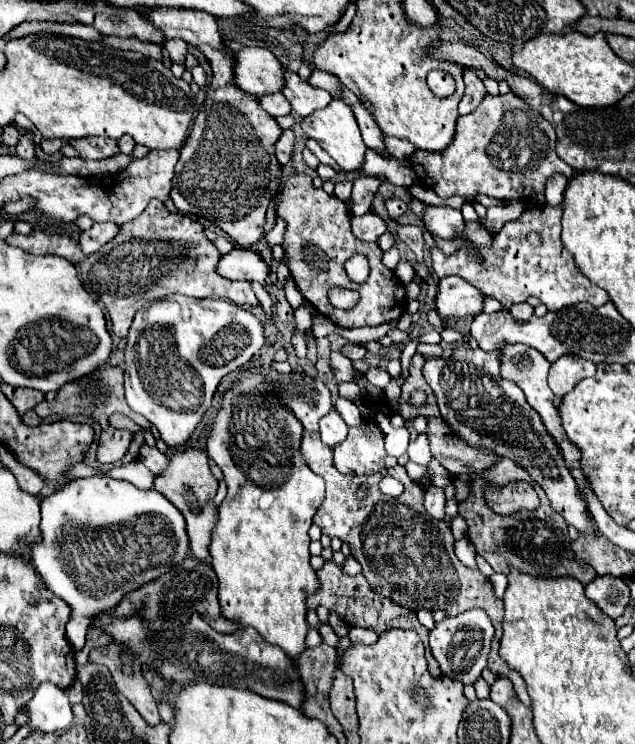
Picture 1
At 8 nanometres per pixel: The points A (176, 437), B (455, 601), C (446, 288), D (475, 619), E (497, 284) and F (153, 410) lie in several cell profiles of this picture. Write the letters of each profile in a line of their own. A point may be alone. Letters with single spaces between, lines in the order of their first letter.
A F
B
C
D
E

